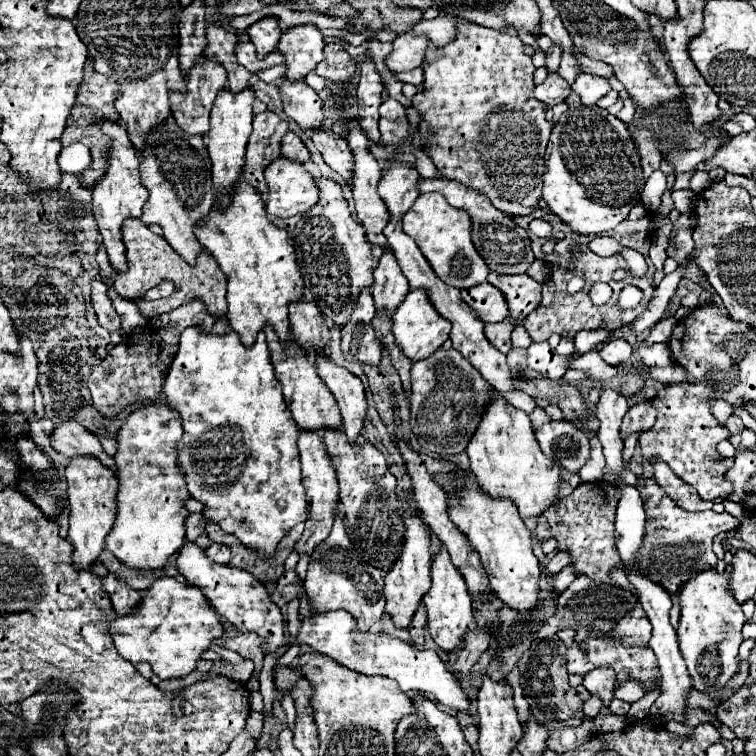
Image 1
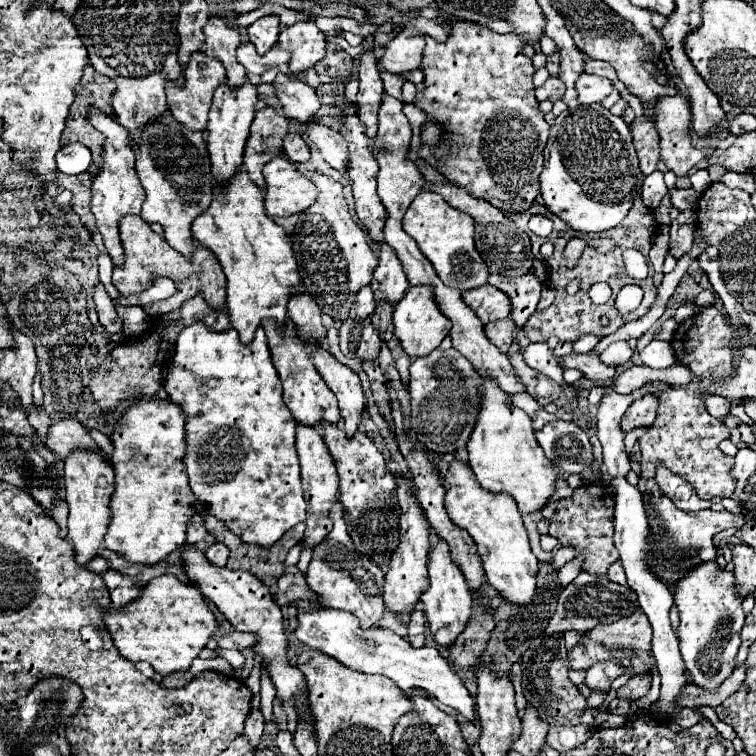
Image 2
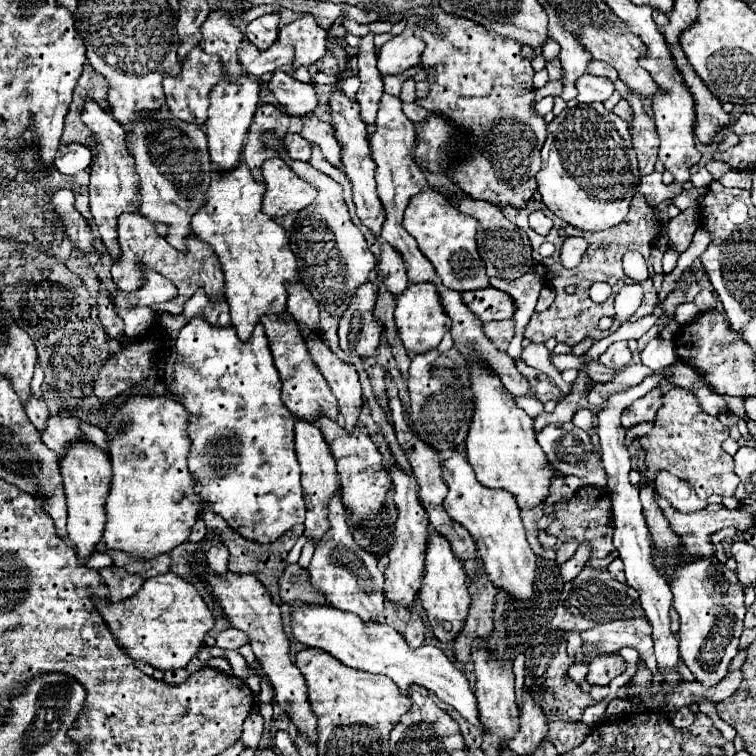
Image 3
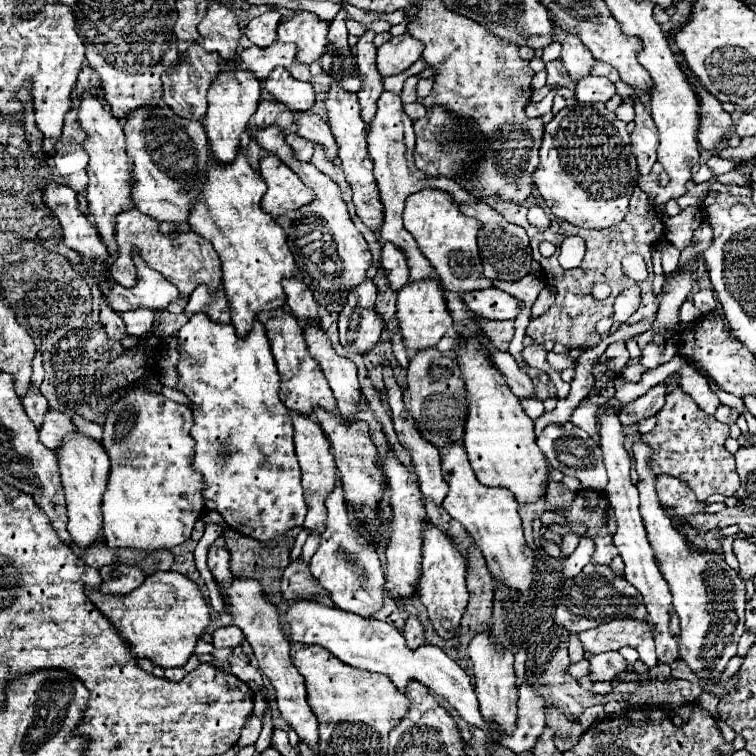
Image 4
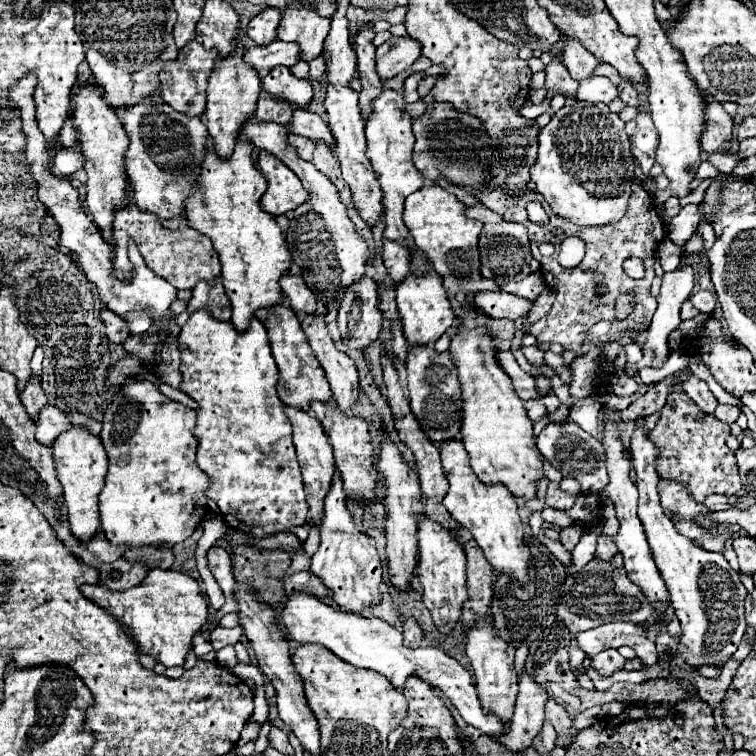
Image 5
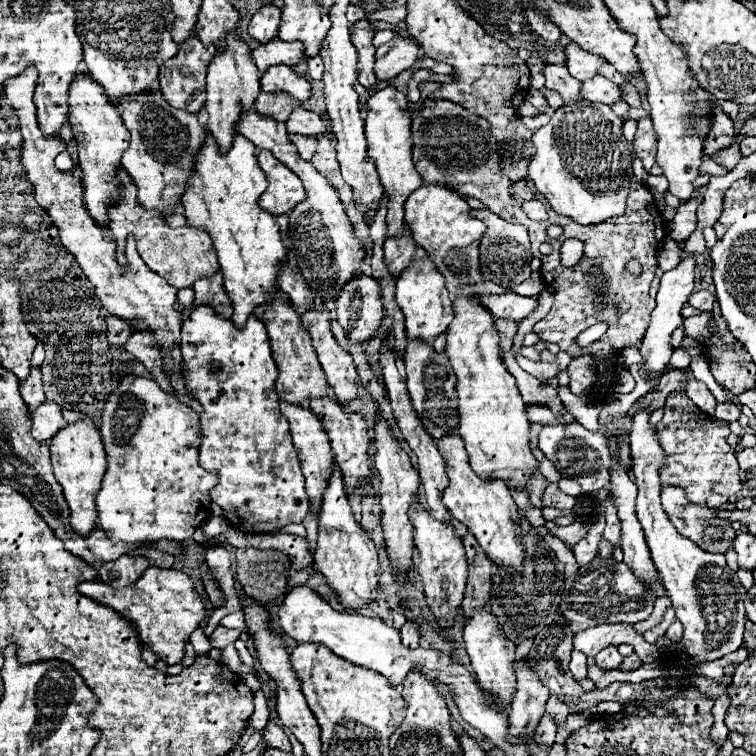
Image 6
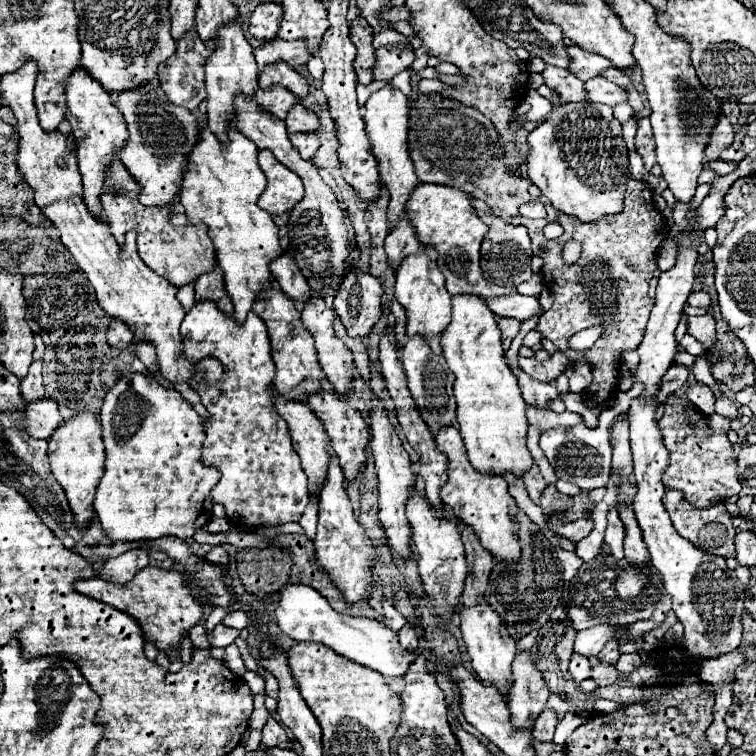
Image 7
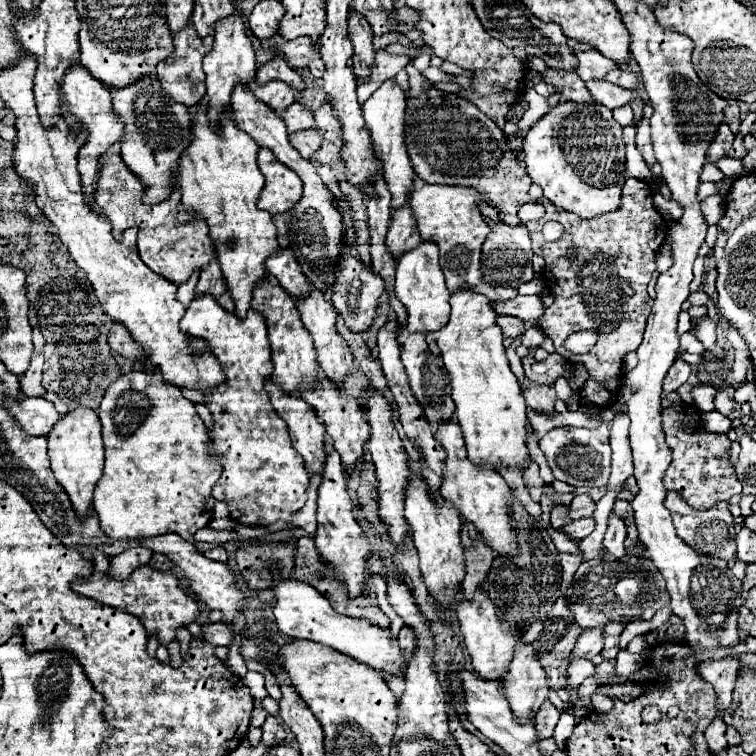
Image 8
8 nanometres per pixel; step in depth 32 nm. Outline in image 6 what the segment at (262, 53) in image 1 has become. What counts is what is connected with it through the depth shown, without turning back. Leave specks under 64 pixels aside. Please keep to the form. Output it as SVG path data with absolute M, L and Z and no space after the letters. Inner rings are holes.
M266 4L262 6L250 20L250 26L248 26L248 34L258 40L260 44L266 44L270 40L276 38L278 34L278 24L280 24L280 14L282 10L272 6L272 4Z

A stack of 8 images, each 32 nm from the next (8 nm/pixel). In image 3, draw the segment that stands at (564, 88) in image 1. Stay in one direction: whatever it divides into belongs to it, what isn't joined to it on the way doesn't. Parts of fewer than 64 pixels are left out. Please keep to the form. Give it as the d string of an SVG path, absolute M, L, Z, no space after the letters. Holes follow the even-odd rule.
M548 80L546 86L542 86L542 88L536 90L536 102L540 102L546 96L560 96L562 94L562 88L564 86L562 86L560 80Z

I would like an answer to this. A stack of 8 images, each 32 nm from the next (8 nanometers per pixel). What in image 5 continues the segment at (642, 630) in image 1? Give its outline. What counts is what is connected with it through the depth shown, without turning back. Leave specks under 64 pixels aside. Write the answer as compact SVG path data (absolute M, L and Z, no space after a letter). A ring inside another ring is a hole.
M610 622L610 624L602 624L594 630L584 630L584 632L576 634L576 640L578 640L578 646L588 656L594 656L594 654L608 650L608 648L630 646L636 650L636 654L640 656L640 660L646 666L652 666L658 662L654 642L648 640L646 628L642 624Z

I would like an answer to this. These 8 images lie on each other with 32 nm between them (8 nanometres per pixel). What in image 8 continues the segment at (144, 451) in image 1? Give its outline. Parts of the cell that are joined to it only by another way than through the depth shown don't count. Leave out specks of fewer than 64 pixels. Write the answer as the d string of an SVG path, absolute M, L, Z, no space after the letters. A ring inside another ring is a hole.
M160 372L122 374L106 390L98 418L102 422L106 466L94 490L94 510L106 536L112 540L136 540L176 532L188 540L212 520L212 506L216 500L212 500L210 492L220 478L220 466L214 456L208 456L206 426L196 406L182 396L180 388L166 384Z

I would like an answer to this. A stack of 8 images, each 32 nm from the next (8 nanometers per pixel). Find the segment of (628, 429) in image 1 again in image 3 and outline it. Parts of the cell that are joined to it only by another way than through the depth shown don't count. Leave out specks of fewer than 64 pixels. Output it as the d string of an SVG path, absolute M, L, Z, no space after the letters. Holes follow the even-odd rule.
M650 390L646 396L638 398L630 408L624 410L622 426L632 428L642 422L654 422L660 404L662 404L662 390Z

